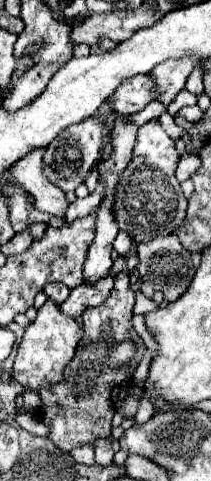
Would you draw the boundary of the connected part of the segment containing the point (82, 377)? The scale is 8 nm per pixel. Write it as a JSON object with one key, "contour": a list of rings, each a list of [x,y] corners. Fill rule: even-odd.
{"contour":[[[119,273],[115,277],[115,287],[101,303],[99,307],[89,307],[83,311],[83,339],[77,345],[75,357],[69,363],[69,367],[63,373],[61,383],[51,385],[49,389],[39,389],[39,399],[41,399],[41,409],[39,417],[41,421],[49,427],[49,439],[65,449],[73,451],[81,443],[95,443],[97,437],[101,435],[111,435],[111,419],[115,415],[115,407],[111,403],[111,389],[123,381],[123,377],[135,369],[137,359],[143,353],[143,341],[135,333],[131,325],[133,317],[133,305],[135,305],[135,291],[131,287],[129,275]],[[123,341],[133,341],[137,345],[137,359],[131,361],[129,367],[111,367],[111,353],[123,343]]]}

